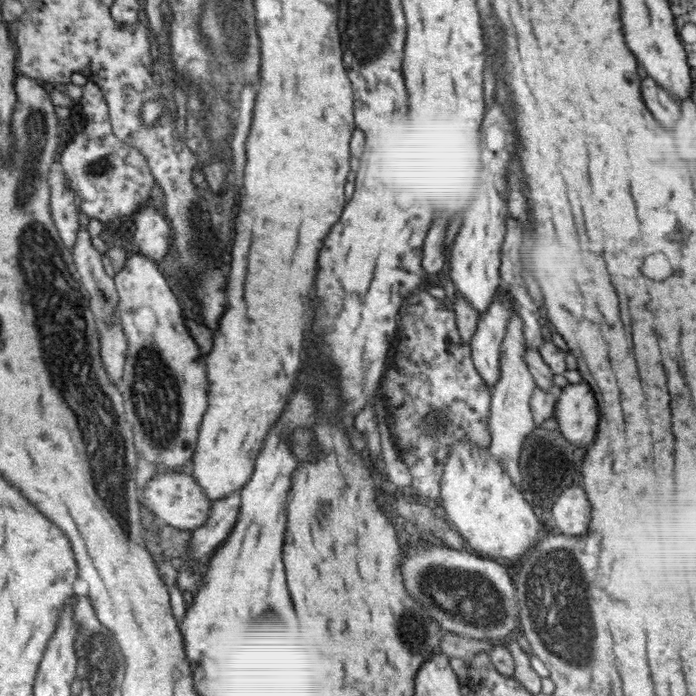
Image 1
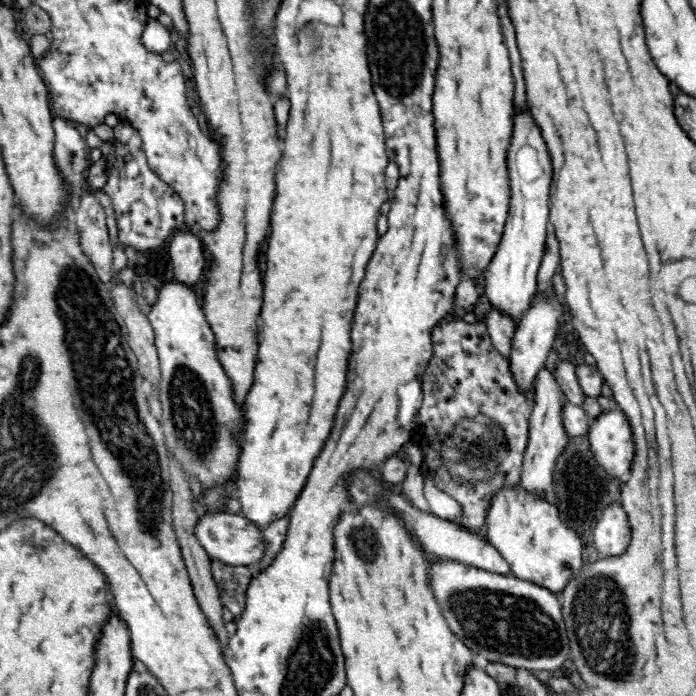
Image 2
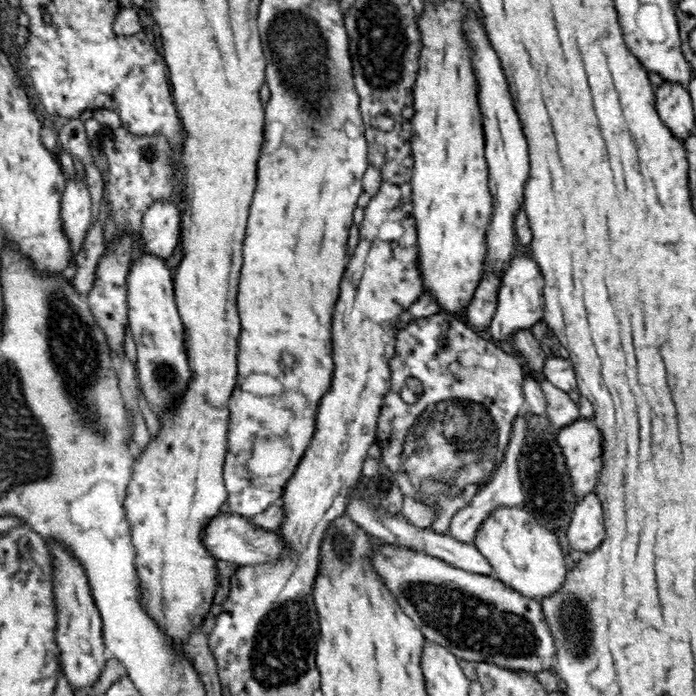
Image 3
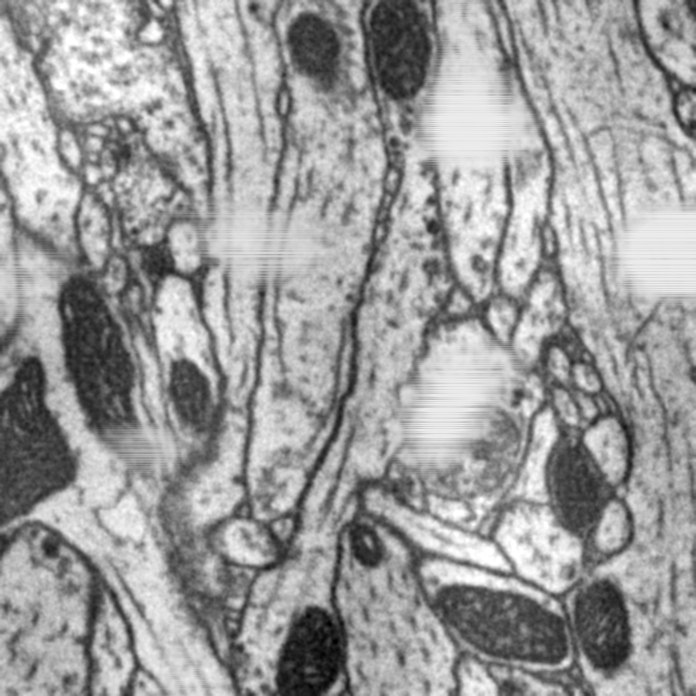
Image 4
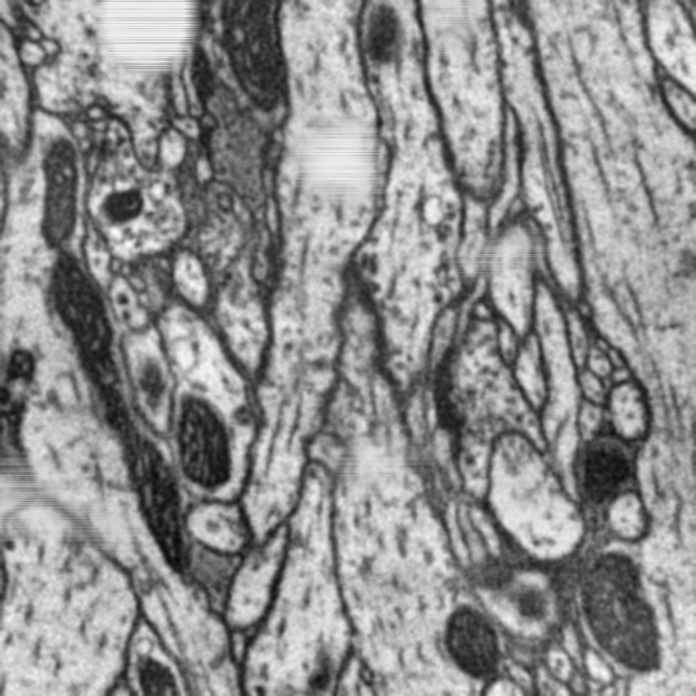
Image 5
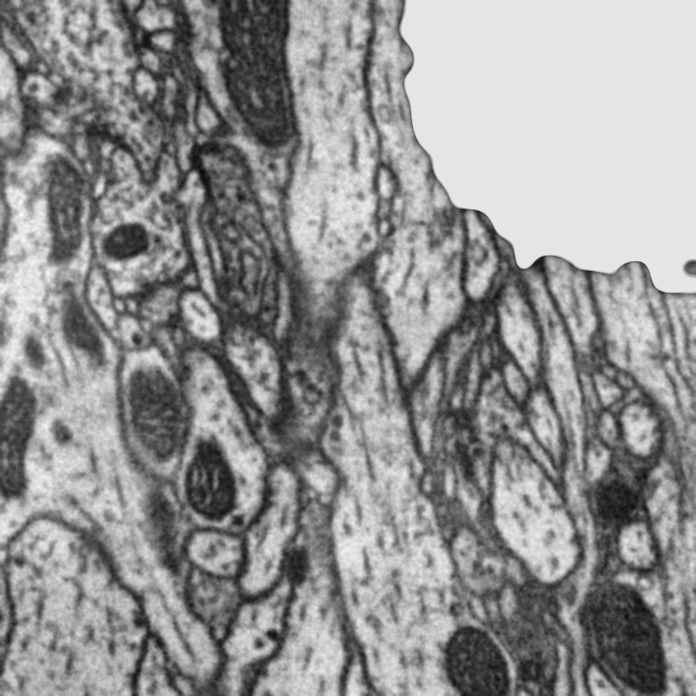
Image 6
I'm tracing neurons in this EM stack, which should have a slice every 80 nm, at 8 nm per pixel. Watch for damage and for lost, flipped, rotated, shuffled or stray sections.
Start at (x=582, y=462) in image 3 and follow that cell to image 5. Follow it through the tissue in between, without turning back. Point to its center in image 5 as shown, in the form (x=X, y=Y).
(x=626, y=403)

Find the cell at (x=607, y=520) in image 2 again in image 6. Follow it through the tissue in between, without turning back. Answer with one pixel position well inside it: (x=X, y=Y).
(x=637, y=550)

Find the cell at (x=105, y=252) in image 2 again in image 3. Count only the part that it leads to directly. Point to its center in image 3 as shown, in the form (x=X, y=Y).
(x=77, y=202)

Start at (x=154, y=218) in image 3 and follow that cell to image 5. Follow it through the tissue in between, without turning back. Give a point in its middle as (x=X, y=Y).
(x=188, y=277)

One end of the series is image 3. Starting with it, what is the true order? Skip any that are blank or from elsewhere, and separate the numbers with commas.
3, 4, 2, 1, 5, 6

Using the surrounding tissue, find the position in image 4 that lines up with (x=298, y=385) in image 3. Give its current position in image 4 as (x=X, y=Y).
(x=322, y=390)

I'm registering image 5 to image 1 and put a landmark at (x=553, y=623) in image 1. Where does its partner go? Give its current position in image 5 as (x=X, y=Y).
(x=613, y=625)

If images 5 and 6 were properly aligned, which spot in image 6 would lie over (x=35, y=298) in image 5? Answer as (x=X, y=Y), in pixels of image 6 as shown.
(x=40, y=328)

